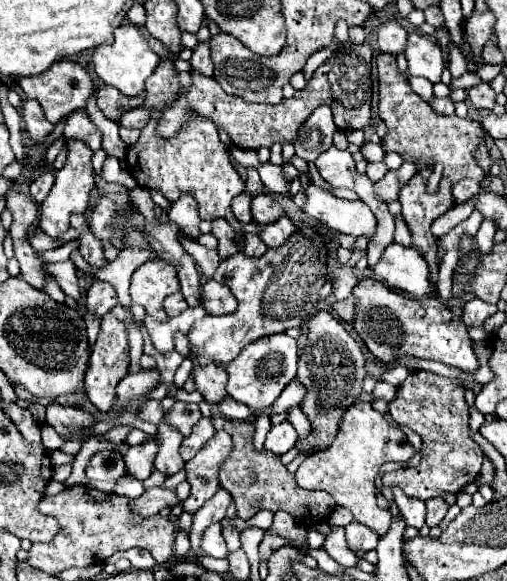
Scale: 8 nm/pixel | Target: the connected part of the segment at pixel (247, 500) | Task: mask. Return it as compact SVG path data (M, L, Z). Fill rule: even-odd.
M213 417L213 427L219 431L227 431L233 439L233 449L229 453L229 457L221 463L219 467L219 483L233 495L233 501L237 505L237 515L241 519L249 519L253 517L255 513L267 509L271 513L277 513L277 511L287 511L301 527L307 527L307 525L315 525L315 523L323 523L331 511L335 509L336 503L334 499L325 491L305 491L301 489L297 483L295 483L295 477L285 469L285 465L281 463L281 459L275 455L275 453L269 453L269 451L253 451L251 449L251 427L253 423L251 421L229 421L225 417Z

